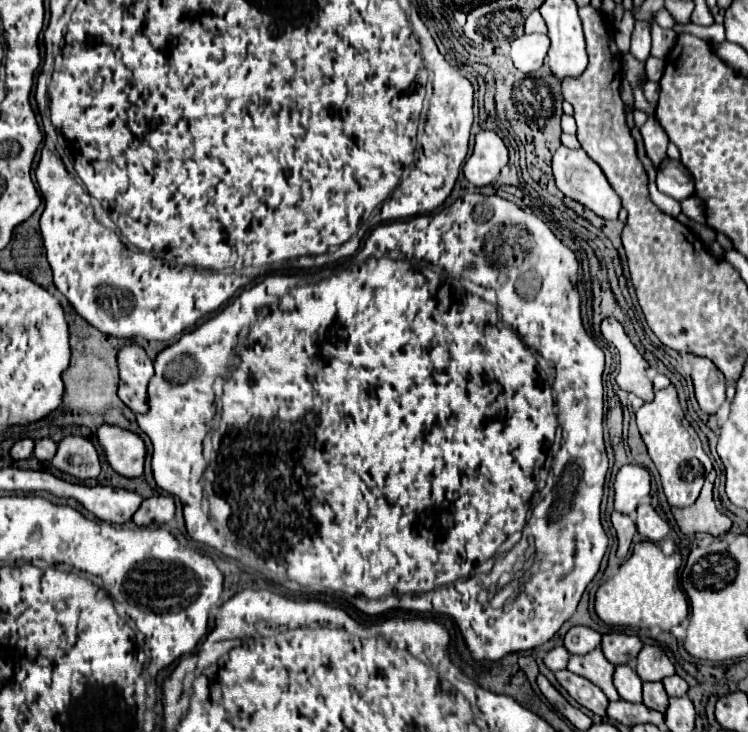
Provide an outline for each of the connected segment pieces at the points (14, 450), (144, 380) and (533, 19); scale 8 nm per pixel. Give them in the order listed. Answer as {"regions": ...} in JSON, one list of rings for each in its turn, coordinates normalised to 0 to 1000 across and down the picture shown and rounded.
{"regions":[[[[29,598],[29,601],[19,604],[19,609],[13,612],[13,623],[19,628],[35,628],[43,623],[43,612],[45,612],[45,604],[40,598]]],[[[168,470],[158,481],[158,503],[160,503],[160,530],[158,530],[160,546],[182,566],[195,563],[198,560],[195,527],[206,514],[203,492],[184,470]]],[[[715,14],[702,26],[701,42],[706,46],[731,46],[731,37],[721,14]]]]}

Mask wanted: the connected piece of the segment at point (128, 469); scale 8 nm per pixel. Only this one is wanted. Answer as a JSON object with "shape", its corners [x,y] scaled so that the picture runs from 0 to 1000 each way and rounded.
{"shape":[[[139,579],[128,590],[144,634],[163,650],[182,653],[193,645],[195,609],[190,598],[174,587],[163,587],[150,579]]]}

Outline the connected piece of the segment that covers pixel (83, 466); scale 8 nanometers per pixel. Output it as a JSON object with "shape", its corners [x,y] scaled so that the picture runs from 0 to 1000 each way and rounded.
{"shape":[[[88,596],[78,604],[70,637],[107,656],[128,653],[134,648],[134,628],[126,607],[110,596]]]}

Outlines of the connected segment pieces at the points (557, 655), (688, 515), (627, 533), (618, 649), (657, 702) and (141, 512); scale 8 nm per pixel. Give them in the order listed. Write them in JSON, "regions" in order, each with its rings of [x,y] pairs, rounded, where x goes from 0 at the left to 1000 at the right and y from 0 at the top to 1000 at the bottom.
{"regions":[[[[743,883],[738,885],[730,899],[727,899],[727,907],[738,915],[738,918],[746,918],[746,915],[754,915],[757,907],[762,902],[762,891],[754,885],[754,883]]],[[[947,650],[933,683],[925,691],[898,694],[898,705],[904,708],[904,716],[912,724],[912,730],[925,732],[930,727],[944,727],[952,732],[963,732],[979,721],[979,710],[965,699],[960,699],[952,680],[952,667],[955,650]]],[[[818,699],[818,716],[821,716],[824,732],[826,732],[826,762],[837,762],[845,735],[850,730],[850,716],[845,713],[842,705],[829,702],[829,699]]],[[[816,863],[805,869],[805,891],[813,904],[824,907],[850,907],[850,896],[858,888],[858,877],[853,869],[845,866],[829,866],[829,863]]],[[[861,932],[861,962],[880,973],[890,973],[893,948],[885,932]]],[[[203,678],[190,683],[187,694],[176,705],[176,713],[182,719],[198,719],[198,716],[222,716],[233,708],[233,683],[230,678]]]]}

